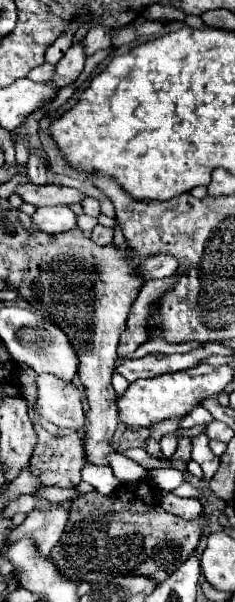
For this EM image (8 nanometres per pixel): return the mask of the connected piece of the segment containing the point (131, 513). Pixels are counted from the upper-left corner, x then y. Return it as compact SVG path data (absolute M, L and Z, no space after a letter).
M141 479L135 483L123 483L119 485L111 495L103 495L99 491L91 491L81 495L71 503L71 515L69 523L65 525L65 531L59 539L59 543L51 551L51 559L55 565L65 571L67 577L77 581L105 581L113 579L117 575L147 575L157 581L163 581L165 577L173 575L177 567L195 551L199 537L203 529L207 527L209 515L203 513L197 519L181 519L173 513L167 513L159 501L157 501L157 489L149 485L149 481Z

